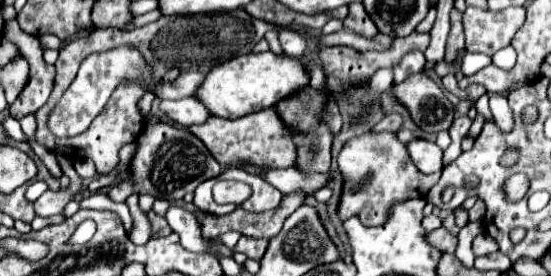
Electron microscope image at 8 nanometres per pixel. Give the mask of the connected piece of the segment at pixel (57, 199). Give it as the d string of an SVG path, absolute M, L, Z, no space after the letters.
M72 171L72 185L68 191L46 191L40 195L40 199L34 203L34 213L40 217L50 217L62 213L64 205L72 199L72 195L78 193L80 189L80 177L76 171Z

